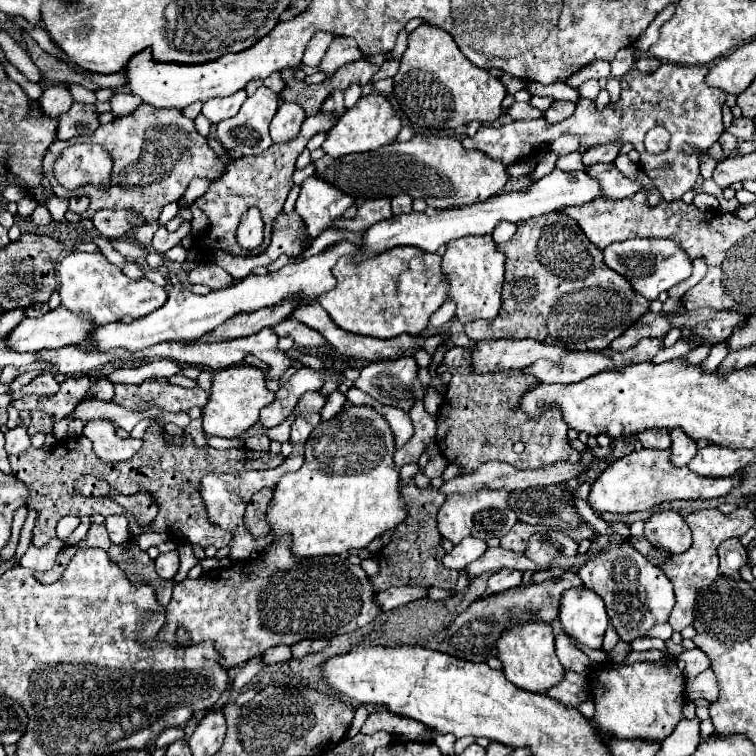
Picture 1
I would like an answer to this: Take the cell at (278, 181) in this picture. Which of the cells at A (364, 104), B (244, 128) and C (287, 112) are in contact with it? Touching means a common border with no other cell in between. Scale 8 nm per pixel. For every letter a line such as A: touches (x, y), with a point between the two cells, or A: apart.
A: touches (333, 126)
B: touches (253, 155)
C: touches (294, 137)

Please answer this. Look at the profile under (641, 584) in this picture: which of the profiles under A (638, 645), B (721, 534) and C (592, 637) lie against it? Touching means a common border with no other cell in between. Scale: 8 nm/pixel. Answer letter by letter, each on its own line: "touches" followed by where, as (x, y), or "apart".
A: touches (638, 638)
B: touches (673, 589)
C: touches (601, 599)

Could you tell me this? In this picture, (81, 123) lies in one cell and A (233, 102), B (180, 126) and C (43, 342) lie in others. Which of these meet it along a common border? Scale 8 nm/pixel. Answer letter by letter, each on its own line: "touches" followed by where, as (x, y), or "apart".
A: apart
B: touches (77, 135)
C: apart

